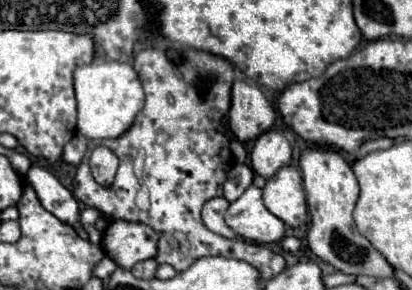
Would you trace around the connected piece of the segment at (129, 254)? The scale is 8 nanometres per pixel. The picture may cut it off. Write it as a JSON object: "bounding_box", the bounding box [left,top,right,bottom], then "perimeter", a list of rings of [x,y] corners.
{"bounding_box":[103,220,157,270],"perimeter":[[[115,220],[105,230],[103,248],[121,268],[131,270],[137,262],[155,256],[157,240],[157,232],[147,224]]]}

